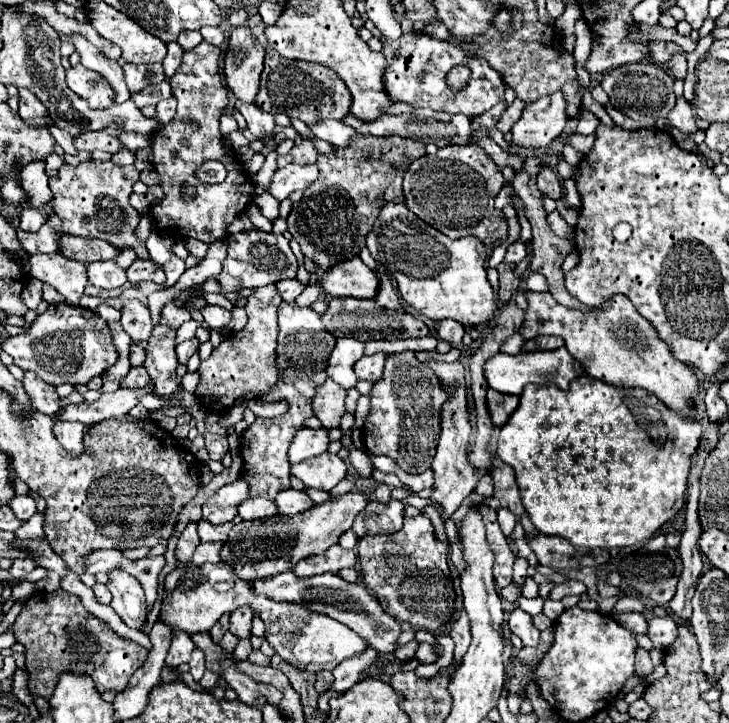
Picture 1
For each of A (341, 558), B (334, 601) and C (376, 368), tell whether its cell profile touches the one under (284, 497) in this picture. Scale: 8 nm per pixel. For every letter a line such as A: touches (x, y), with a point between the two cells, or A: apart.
A: apart
B: apart
C: apart

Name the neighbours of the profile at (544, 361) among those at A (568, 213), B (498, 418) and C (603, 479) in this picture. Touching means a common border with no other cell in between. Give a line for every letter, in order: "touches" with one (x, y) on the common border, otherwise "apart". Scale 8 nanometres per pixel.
A: apart
B: touches (504, 393)
C: touches (552, 384)

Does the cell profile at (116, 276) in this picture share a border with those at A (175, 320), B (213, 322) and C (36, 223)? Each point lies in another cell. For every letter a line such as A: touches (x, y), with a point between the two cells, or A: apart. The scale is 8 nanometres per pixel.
A: apart
B: apart
C: apart

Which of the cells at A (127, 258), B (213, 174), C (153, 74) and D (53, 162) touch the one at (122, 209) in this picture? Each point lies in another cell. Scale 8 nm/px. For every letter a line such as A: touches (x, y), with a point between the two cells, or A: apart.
A: touches (131, 249)
B: apart
C: apart
D: touches (57, 171)

